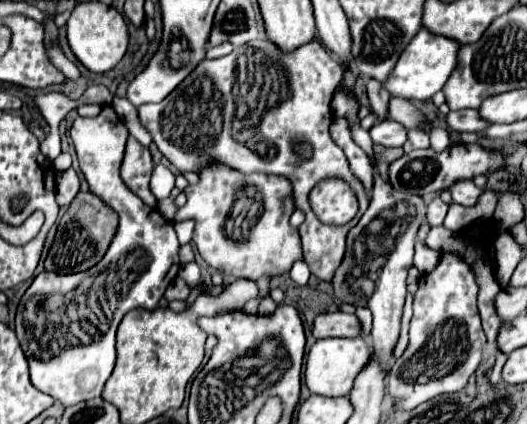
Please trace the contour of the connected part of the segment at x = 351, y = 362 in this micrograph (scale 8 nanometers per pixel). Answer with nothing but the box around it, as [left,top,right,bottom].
[304,336,372,396]

